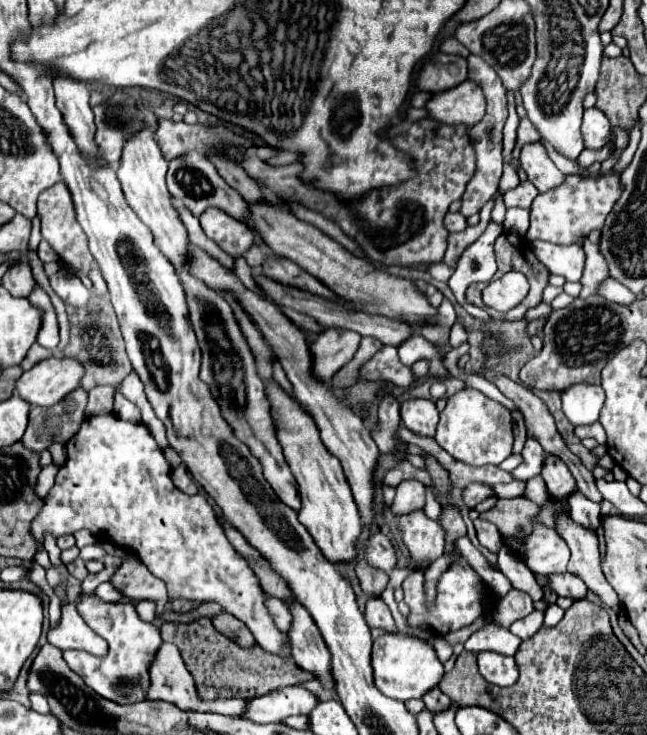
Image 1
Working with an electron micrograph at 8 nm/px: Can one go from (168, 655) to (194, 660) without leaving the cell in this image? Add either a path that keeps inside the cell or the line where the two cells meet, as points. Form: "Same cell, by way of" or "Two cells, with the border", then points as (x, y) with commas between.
Two cells, with the border (162, 642), (176, 644), (183, 657), (185, 666), (190, 672), (190, 677), (195, 681), (195, 688), (201, 700), (247, 699), (248, 701)

